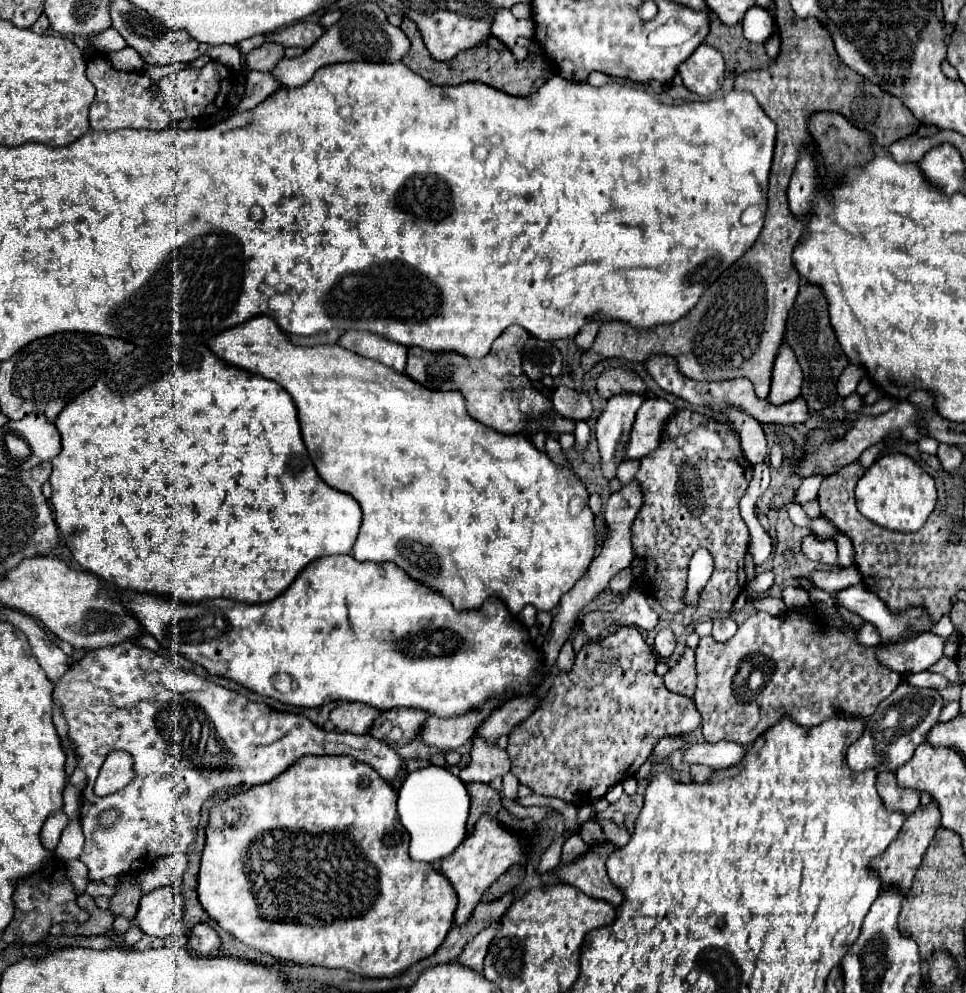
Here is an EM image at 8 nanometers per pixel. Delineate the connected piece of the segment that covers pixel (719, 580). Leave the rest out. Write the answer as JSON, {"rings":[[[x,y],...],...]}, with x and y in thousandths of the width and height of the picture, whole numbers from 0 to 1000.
{"rings":[[[700,413],[698,417],[700,419],[696,419],[687,429],[683,449],[673,459],[663,463],[663,473],[658,475],[658,483],[663,485],[667,506],[654,528],[654,554],[658,562],[665,562],[669,566],[669,574],[663,580],[656,580],[652,570],[642,574],[631,584],[631,596],[648,598],[656,590],[667,590],[667,594],[675,592],[677,604],[687,614],[706,616],[714,612],[714,608],[708,608],[708,592],[710,592],[714,562],[723,552],[731,552],[739,562],[739,576],[733,588],[729,590],[729,596],[725,598],[720,612],[756,616],[762,602],[772,592],[770,560],[774,554],[776,536],[764,516],[764,508],[778,483],[778,467],[768,457],[764,437],[758,435],[756,429],[752,431],[743,421],[737,419],[733,421],[716,413]]]}

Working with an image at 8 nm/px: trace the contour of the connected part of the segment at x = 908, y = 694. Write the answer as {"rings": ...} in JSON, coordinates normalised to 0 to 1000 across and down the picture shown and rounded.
{"rings":[[[932,687],[928,697],[923,697],[919,705],[913,705],[907,717],[899,723],[894,741],[878,753],[878,771],[886,777],[892,777],[896,773],[907,773],[909,777],[928,775],[940,765],[940,761],[944,761],[950,749],[959,747],[961,737],[973,727],[975,713],[977,709],[971,695]]]}

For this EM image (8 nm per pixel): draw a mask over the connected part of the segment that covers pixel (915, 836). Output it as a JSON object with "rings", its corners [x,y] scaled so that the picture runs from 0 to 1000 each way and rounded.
{"rings":[[[967,806],[961,812],[952,812],[948,818],[944,818],[944,822],[938,824],[928,846],[919,852],[919,856],[911,864],[907,864],[903,868],[903,874],[907,874],[911,878],[913,892],[932,892],[936,896],[942,896],[944,884],[946,884],[950,872],[954,870],[957,856],[961,856],[961,850],[967,846],[971,834],[973,834],[973,814],[969,814]]]}

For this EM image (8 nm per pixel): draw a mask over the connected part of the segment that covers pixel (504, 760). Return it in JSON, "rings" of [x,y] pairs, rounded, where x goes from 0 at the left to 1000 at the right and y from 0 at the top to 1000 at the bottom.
{"rings":[[[491,745],[487,769],[476,777],[478,788],[509,788],[513,781],[528,777],[528,763],[524,755],[507,751],[501,745]]]}

